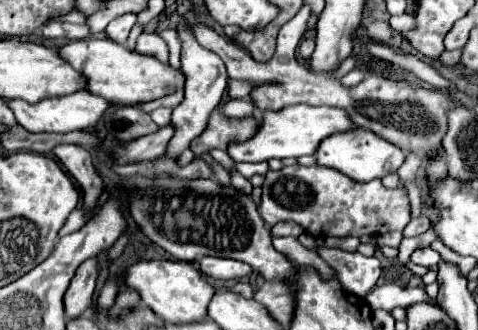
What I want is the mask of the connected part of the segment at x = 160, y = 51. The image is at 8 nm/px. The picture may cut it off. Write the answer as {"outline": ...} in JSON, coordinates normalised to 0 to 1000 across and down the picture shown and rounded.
{"outline":[[[297,97],[285,121],[285,152],[293,164],[314,164],[314,170],[326,170],[331,182],[351,182],[351,139],[347,127],[322,97]]]}

